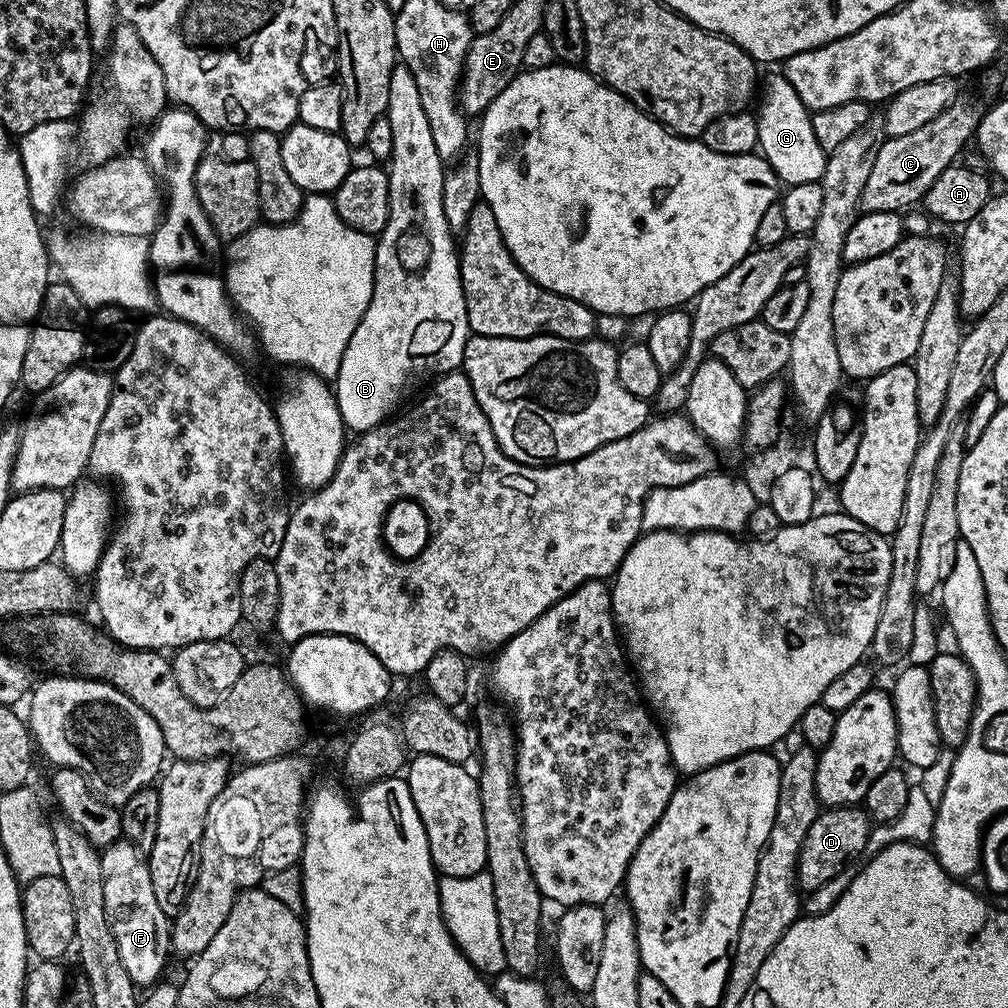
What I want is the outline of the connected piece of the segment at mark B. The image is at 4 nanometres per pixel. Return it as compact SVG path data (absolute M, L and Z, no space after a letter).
M397 66L390 74L390 102L386 115L390 122L390 130L394 130L394 150L392 151L390 171L388 172L388 181L392 183L390 186L390 218L376 240L376 269L372 279L370 306L366 306L366 314L362 314L362 322L358 322L358 330L354 330L354 334L350 338L350 346L346 346L346 354L342 354L342 366L334 381L336 405L340 411L340 417L344 419L345 429L352 431L353 428L353 433L356 434L368 432L370 429L377 428L380 424L385 423L401 407L401 405L399 406L400 399L419 380L424 380L427 376L436 378L445 372L457 371L464 363L464 347L470 335L464 291L460 281L458 244L454 239L454 234L448 228L446 214L442 214L442 182L444 181L446 164L445 161L438 158L438 150L434 150L434 138L430 135L430 122L426 122L426 110L422 110L422 98L418 98L418 85L414 83L414 74L410 74L408 68Z

